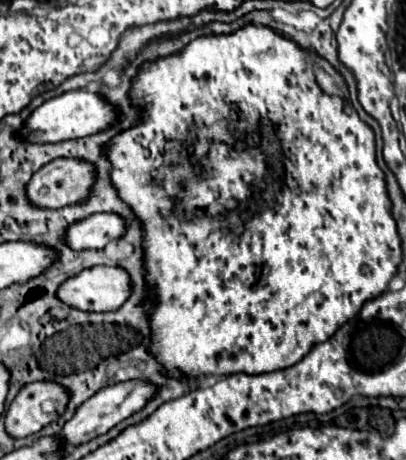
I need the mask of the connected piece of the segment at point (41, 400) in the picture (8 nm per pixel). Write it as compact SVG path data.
M36 381L22 387L6 415L6 431L12 437L28 437L56 421L70 401L70 393L56 381Z

